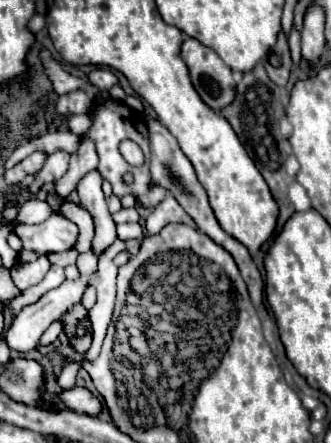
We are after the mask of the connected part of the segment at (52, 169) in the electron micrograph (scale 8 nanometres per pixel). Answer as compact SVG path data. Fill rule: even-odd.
M56 151L54 155L50 155L48 161L46 161L46 165L32 179L32 183L26 187L26 191L34 197L46 183L54 183L56 179L60 179L66 173L66 169L68 169L68 161L70 161L70 155L64 153L64 151Z

